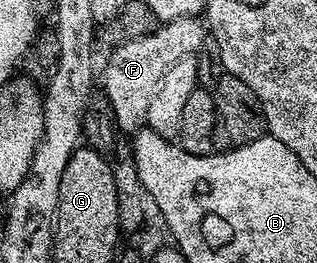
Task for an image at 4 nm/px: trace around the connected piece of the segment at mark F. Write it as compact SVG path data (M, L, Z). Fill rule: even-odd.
M197 16L175 18L162 23L160 27L158 32L153 30L137 40L116 45L105 64L105 73L102 76L100 73L99 84L105 87L113 123L122 133L136 133L146 123L145 107L149 104L151 90L155 90L159 78L163 78L163 74L167 74L184 56L192 57L207 35L206 25Z

